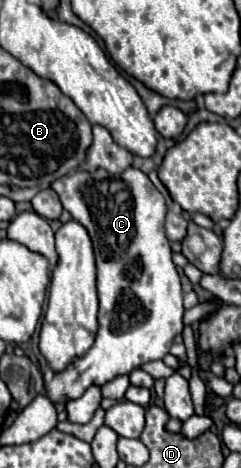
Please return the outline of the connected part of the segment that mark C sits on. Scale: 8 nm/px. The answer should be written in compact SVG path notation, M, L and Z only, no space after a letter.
M129 166L121 174L109 174L107 170L99 168L95 172L75 170L63 180L55 180L51 190L59 196L65 210L73 214L73 218L89 232L95 252L95 266L97 266L97 296L99 296L99 330L95 336L93 346L87 354L73 358L73 362L65 368L55 372L45 386L45 396L51 402L69 402L77 400L85 394L91 386L103 386L117 376L129 374L133 368L139 368L151 360L161 360L171 344L173 338L181 334L183 324L183 290L179 272L171 260L171 246L165 236L163 220L165 220L165 198L161 192L151 184L147 174Z

